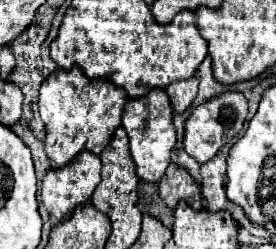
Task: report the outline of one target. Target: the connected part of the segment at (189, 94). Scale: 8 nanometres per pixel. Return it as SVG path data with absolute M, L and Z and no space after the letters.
M190 77L190 79L184 79L184 81L174 81L166 87L166 93L170 97L170 103L174 107L176 113L182 113L186 111L192 101L196 99L196 93L198 93L198 77Z

